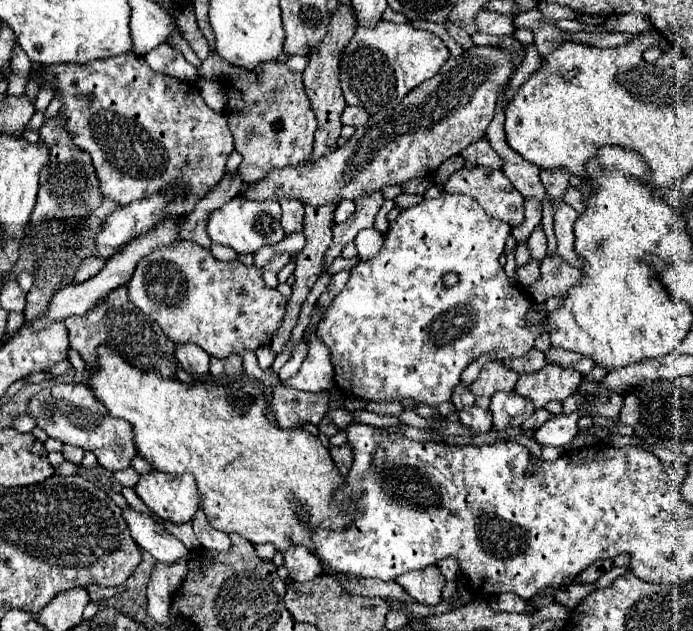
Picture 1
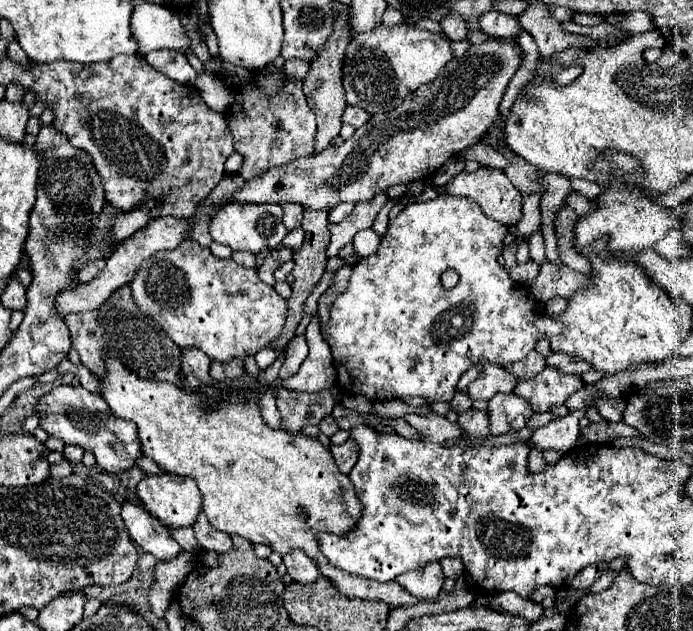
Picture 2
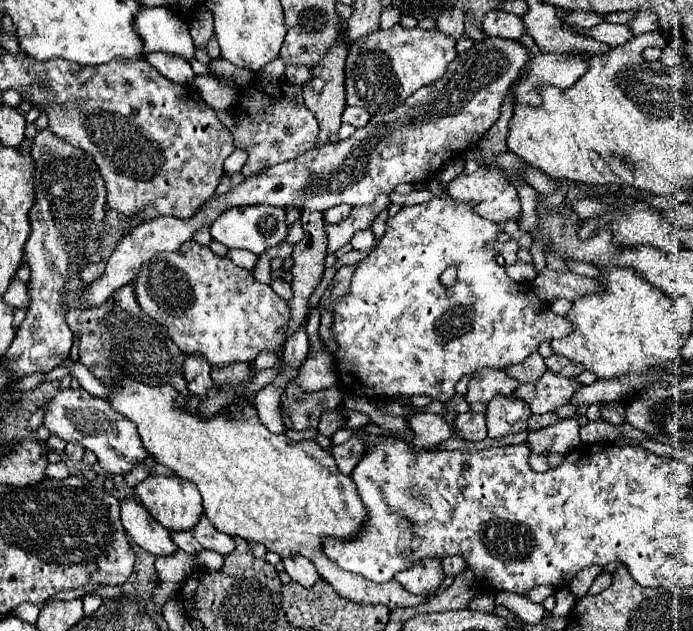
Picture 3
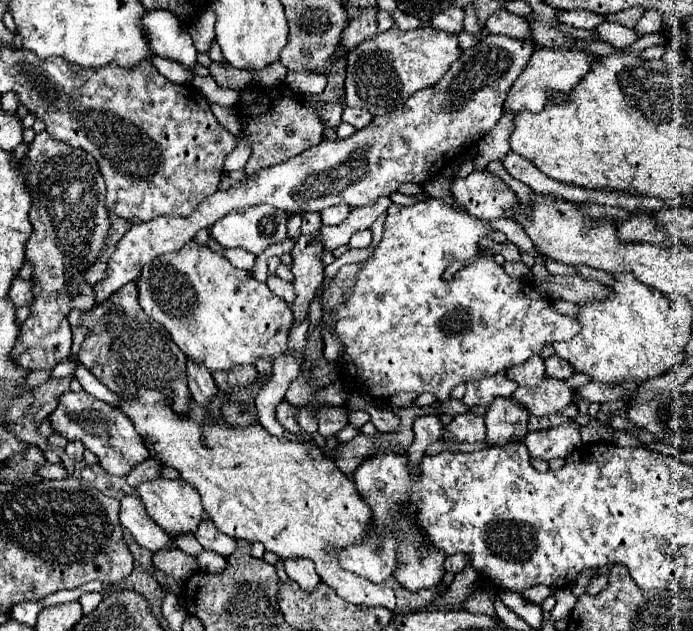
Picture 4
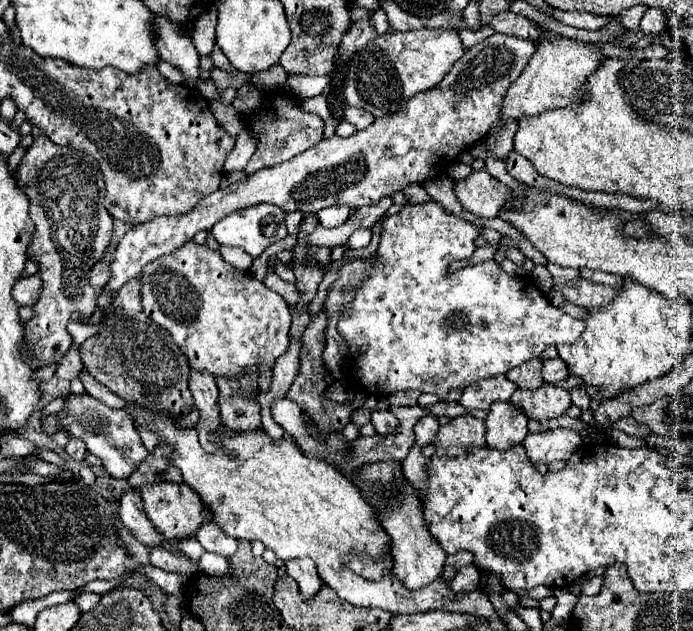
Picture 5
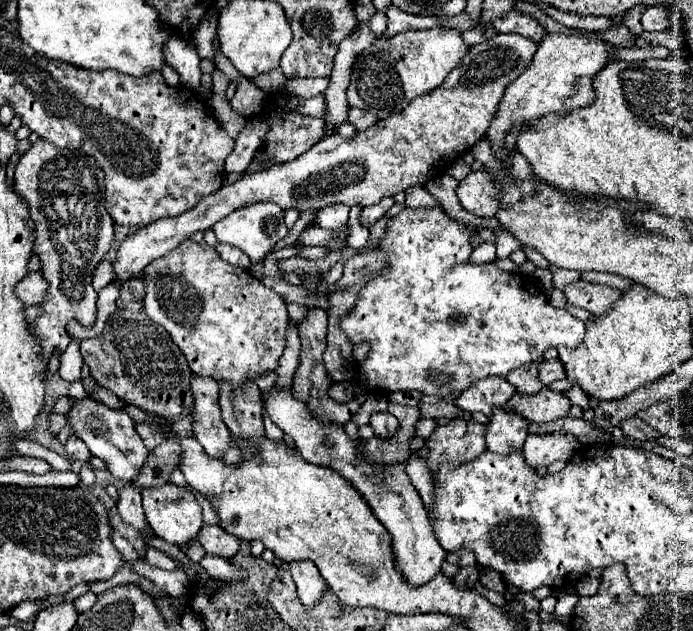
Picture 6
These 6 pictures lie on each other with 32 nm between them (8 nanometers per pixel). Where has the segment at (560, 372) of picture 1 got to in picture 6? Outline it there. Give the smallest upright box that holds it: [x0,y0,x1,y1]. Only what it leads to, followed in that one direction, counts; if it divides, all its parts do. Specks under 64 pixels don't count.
[506,386,572,424]

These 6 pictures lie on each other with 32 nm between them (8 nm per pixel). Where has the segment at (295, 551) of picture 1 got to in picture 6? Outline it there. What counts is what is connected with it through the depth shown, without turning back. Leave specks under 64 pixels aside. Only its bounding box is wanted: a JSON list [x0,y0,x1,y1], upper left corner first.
[288,560,326,608]

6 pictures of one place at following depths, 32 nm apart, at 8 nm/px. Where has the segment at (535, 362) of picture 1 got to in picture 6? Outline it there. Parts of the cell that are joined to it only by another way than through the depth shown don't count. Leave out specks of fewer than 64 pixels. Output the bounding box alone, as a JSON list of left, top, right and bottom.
[506,362,542,394]

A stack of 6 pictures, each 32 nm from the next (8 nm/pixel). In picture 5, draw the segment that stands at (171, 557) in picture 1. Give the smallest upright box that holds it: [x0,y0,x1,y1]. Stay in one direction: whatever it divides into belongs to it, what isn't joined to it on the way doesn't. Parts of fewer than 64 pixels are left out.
[118,490,164,548]

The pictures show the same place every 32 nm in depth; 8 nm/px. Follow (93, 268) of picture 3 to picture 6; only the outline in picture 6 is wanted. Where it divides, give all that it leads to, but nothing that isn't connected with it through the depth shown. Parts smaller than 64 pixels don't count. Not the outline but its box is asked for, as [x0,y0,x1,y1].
[92,260,114,292]

